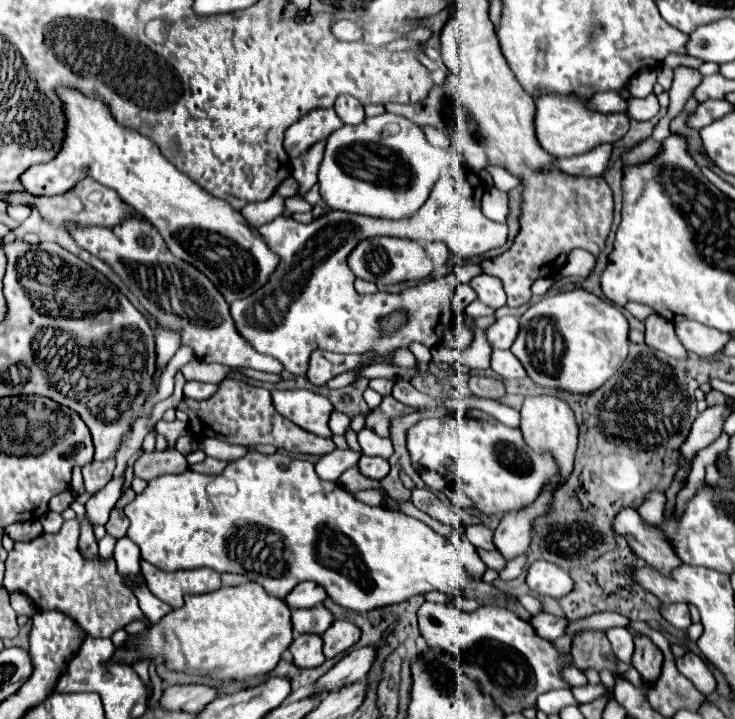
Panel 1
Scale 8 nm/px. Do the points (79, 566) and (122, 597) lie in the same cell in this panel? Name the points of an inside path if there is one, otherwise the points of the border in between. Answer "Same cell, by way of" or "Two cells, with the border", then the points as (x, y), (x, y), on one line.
Same cell, by way of (75, 578), (87, 576), (95, 574), (103, 583)

